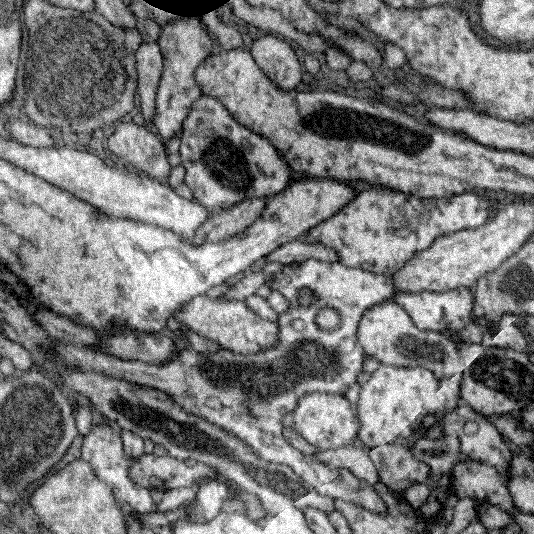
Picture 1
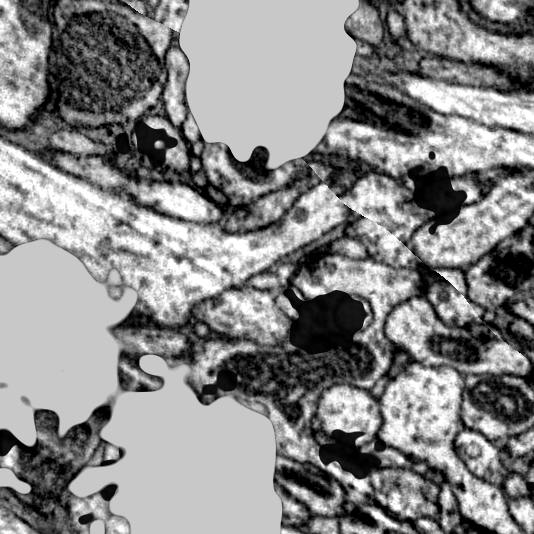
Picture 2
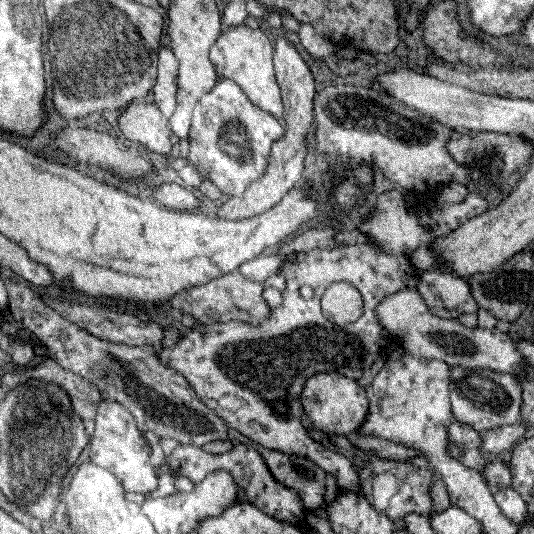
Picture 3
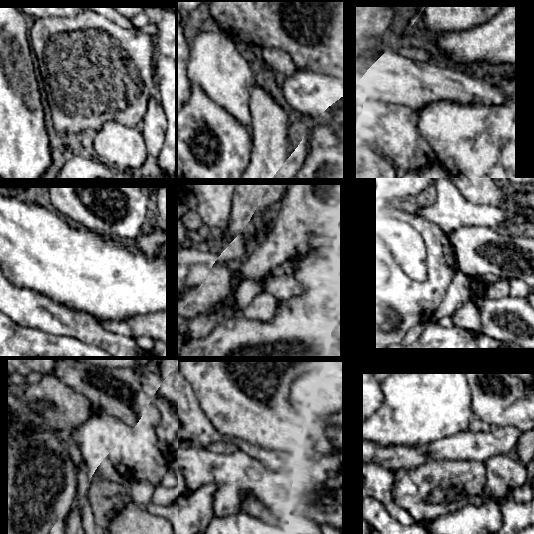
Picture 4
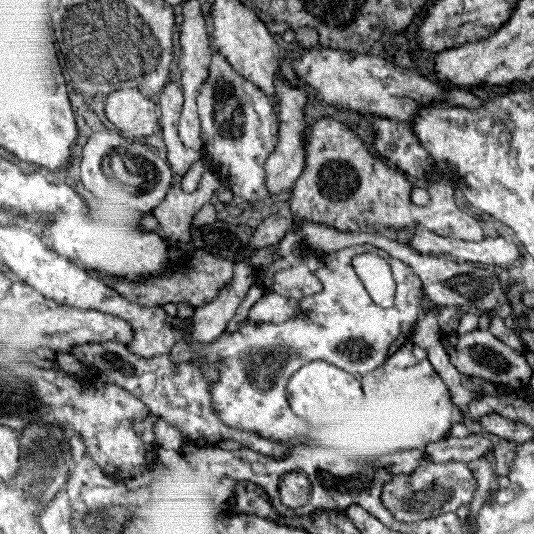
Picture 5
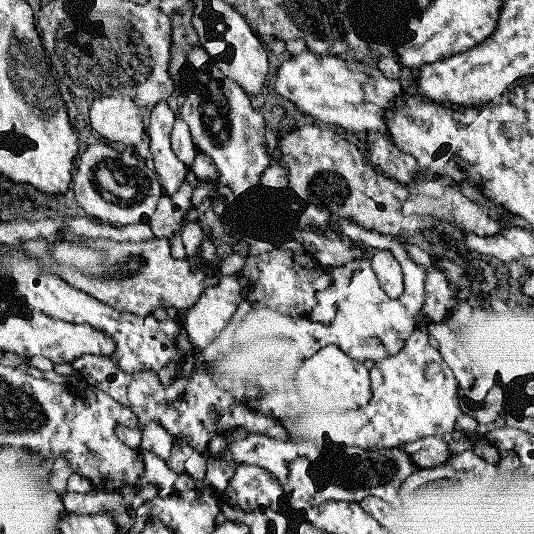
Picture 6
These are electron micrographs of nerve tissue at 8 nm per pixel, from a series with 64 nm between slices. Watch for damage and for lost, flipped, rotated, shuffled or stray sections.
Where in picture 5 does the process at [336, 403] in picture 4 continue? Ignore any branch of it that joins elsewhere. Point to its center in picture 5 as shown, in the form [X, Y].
[320, 393]

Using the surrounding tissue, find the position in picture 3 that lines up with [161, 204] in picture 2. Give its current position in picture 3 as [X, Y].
[148, 194]

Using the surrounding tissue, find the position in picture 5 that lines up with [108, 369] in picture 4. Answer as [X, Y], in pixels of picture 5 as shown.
[112, 345]

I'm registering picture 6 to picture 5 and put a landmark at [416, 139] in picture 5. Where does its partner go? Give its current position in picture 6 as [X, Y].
[406, 150]

